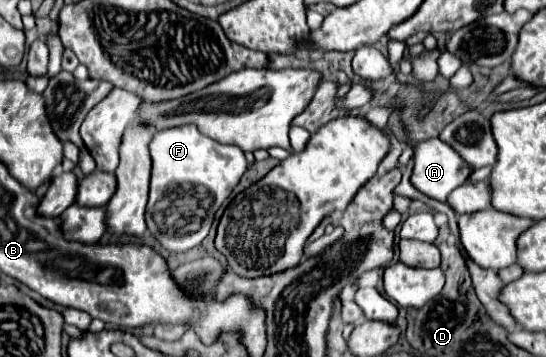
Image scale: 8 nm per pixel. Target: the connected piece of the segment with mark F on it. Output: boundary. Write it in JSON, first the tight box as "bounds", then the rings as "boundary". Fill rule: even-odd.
{"bounds":[146,125,248,253],"boundary":[[[180,125],[158,131],[150,141],[152,181],[146,207],[148,231],[172,253],[188,251],[208,235],[214,213],[238,185],[248,163],[242,149],[222,145],[202,135],[196,125]]]}

